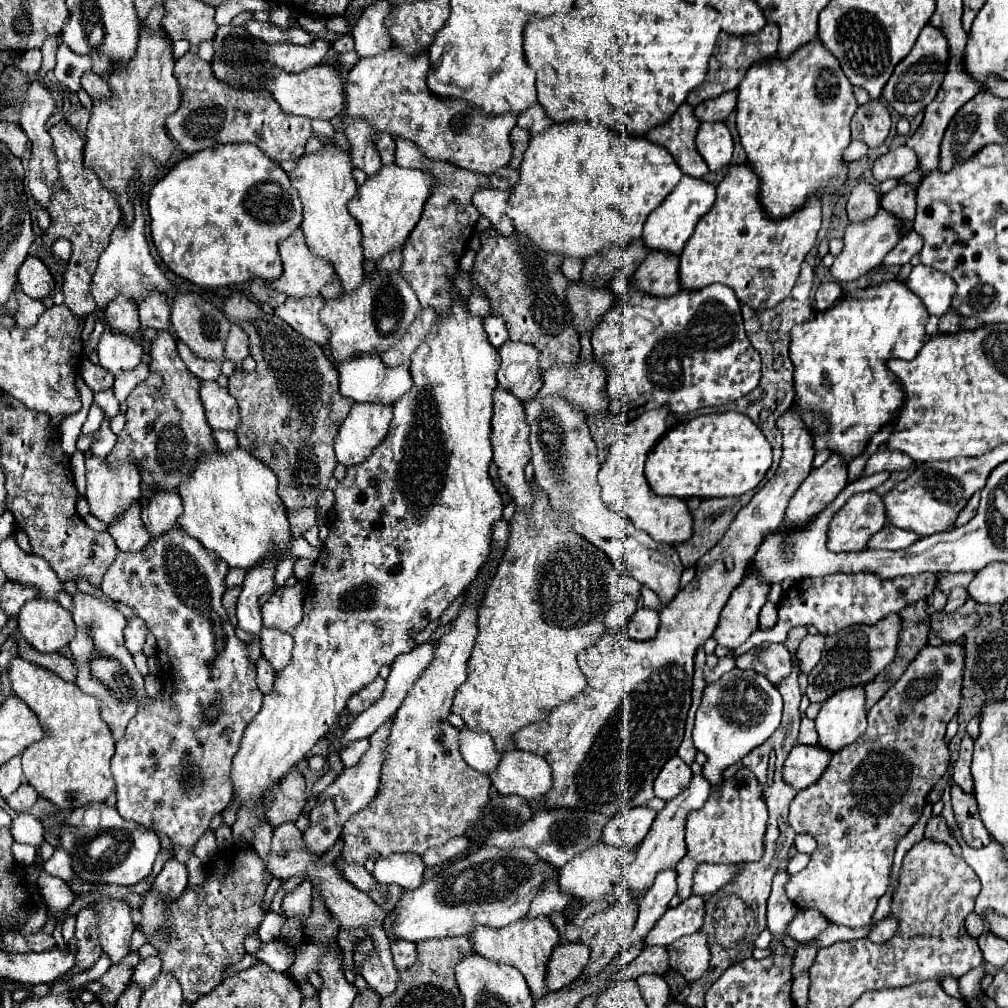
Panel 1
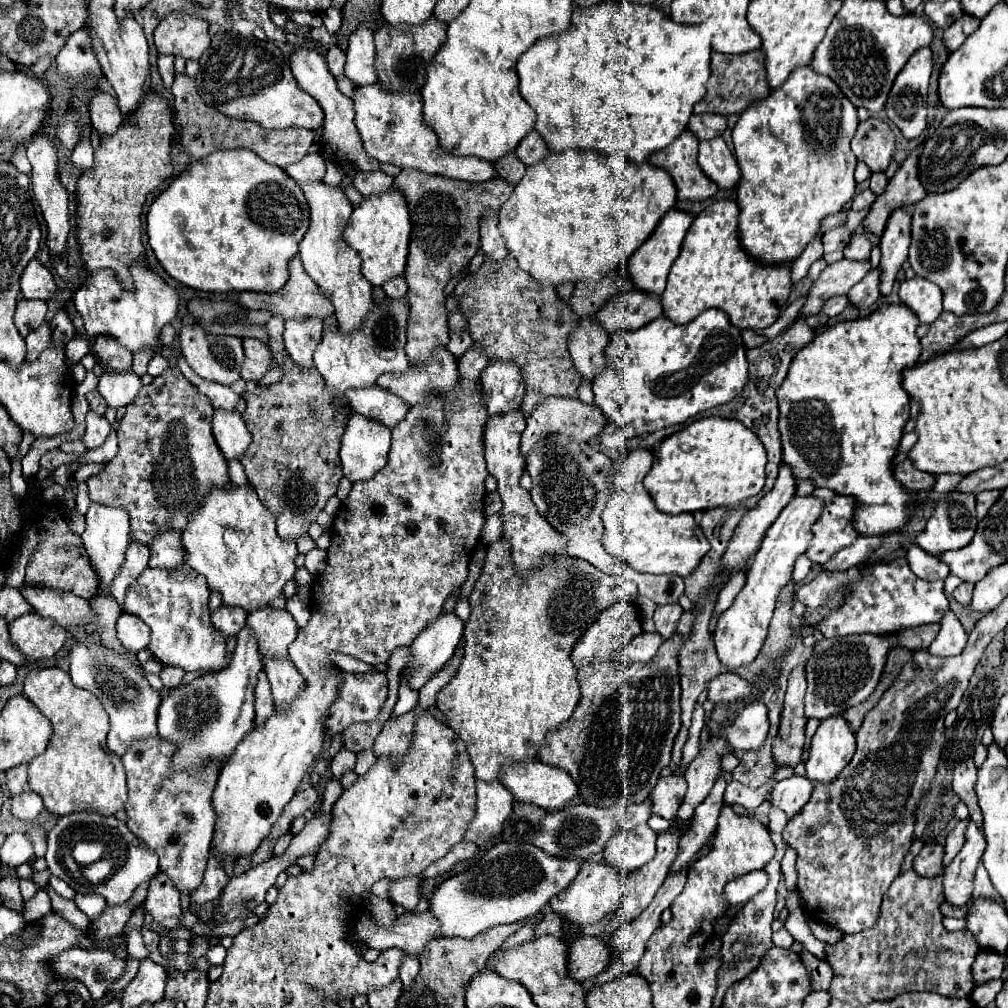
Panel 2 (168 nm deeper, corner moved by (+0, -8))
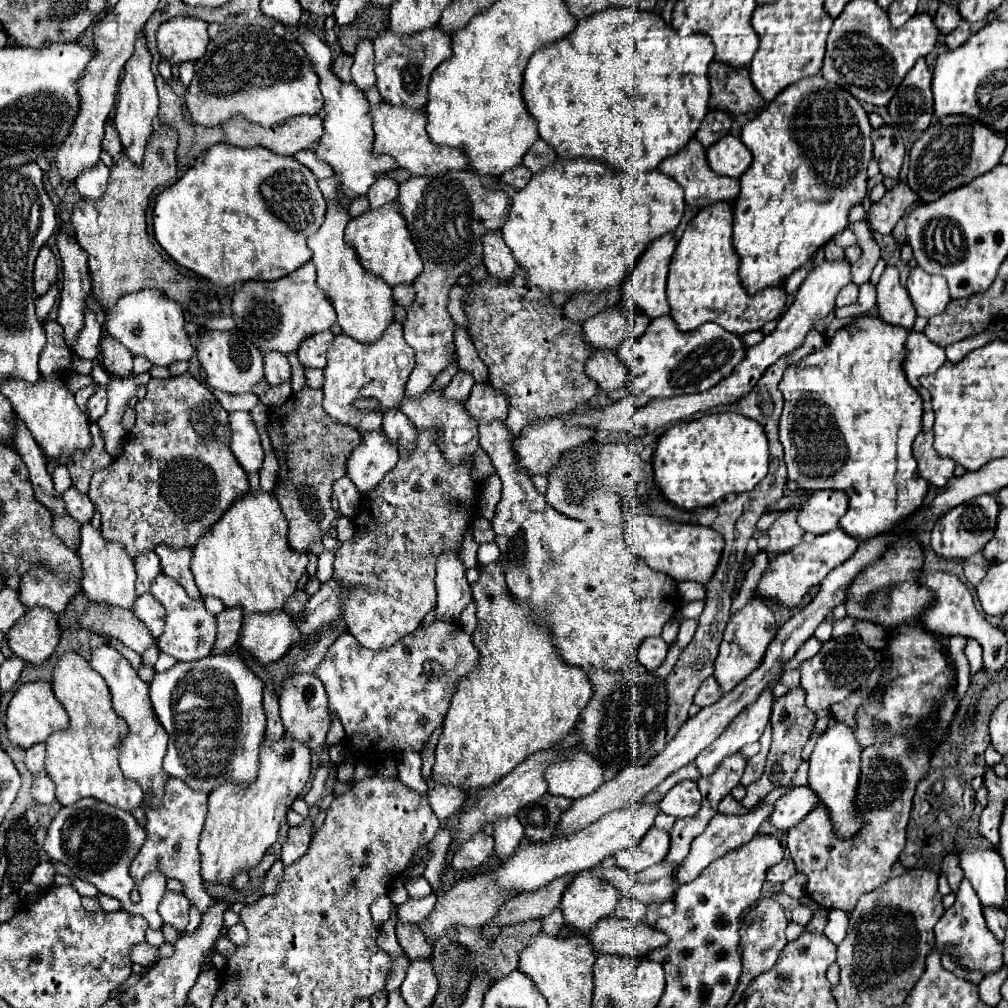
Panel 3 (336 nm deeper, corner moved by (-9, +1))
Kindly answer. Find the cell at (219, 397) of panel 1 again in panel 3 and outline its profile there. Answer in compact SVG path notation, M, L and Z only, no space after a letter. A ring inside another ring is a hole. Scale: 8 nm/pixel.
M230 412L228 418L230 418L230 430L232 430L230 448L236 460L242 464L246 472L258 472L262 468L264 450L260 444L258 430L252 422L252 416L248 412Z

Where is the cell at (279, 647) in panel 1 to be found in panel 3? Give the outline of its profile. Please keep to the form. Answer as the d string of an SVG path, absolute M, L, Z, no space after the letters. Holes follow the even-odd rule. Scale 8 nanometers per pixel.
M296 674L290 676L280 692L280 716L288 736L308 744L310 748L318 748L326 740L326 732L330 728L330 718L326 712L326 692L324 684L310 674Z

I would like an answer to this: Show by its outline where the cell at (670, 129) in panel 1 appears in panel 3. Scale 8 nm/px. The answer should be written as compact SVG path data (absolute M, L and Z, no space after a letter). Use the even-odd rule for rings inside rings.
M692 138L674 156L668 156L666 160L662 160L658 170L662 174L668 174L668 176L676 178L676 182L684 188L684 198L686 198L686 204L690 204L690 206L708 206L708 204L722 202L722 200L732 202L738 196L738 192L740 192L740 182L736 178L720 176L720 174L710 170L708 160L706 160L706 148L702 144L698 144L696 138Z

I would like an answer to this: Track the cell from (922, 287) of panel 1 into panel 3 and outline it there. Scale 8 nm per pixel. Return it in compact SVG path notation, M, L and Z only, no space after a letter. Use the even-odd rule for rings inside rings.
M918 266L910 272L906 288L908 288L908 294L912 298L912 304L918 316L932 318L940 314L950 302L946 280L942 280L942 276L932 276Z

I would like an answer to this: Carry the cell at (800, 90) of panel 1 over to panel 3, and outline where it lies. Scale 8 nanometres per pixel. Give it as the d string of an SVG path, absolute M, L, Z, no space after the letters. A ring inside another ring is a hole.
M820 74L810 76L810 78L802 78L794 84L790 84L788 88L784 88L756 118L748 120L742 126L742 142L750 148L754 162L752 166L744 172L744 176L740 176L740 194L734 202L734 246L738 256L742 256L742 270L740 270L740 280L746 286L746 290L750 294L756 294L758 290L766 288L766 286L782 286L784 280L802 264L806 264L810 260L810 256L824 246L826 242L832 240L834 234L842 232L848 226L848 208L854 204L860 204L862 198L868 192L868 176L866 176L866 168L868 162L872 158L872 142L870 142L870 132L872 126L868 122L868 114L862 108L862 104L846 90L838 88L836 84L830 84L828 80L824 80Z

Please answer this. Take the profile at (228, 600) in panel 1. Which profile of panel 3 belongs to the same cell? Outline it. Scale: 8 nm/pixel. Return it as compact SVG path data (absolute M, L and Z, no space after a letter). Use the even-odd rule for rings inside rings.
M240 606L234 608L226 608L224 612L220 612L216 616L218 622L218 638L214 644L214 654L218 652L226 652L230 648L236 646L238 636L240 636L240 628L242 628L242 620L244 620L244 612Z

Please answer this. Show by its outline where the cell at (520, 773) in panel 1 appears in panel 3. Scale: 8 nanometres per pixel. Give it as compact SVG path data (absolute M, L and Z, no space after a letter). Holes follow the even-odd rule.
M580 750L570 752L556 762L550 762L544 770L544 780L548 782L552 796L578 800L602 786L604 770L590 754Z

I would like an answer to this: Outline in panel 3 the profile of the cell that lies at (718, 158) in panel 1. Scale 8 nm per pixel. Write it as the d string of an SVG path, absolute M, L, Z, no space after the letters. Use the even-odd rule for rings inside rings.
M726 134L708 148L708 164L714 172L730 178L740 178L752 164L752 152L740 138Z

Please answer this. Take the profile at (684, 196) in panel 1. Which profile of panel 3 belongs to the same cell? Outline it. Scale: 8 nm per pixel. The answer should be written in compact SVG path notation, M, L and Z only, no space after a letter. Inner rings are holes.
M672 232L654 240L654 244L650 244L650 248L646 248L646 252L638 260L638 264L632 268L630 276L626 278L626 282L622 286L622 300L626 304L632 304L638 312L644 312L650 318L658 318L658 316L664 316L670 312L668 300L666 300L666 278L668 278L668 266L670 266L672 254L676 250L676 242L678 240L674 238Z

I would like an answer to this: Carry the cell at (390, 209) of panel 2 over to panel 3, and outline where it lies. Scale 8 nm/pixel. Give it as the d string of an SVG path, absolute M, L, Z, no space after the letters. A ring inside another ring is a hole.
M398 202L384 204L382 208L368 210L356 218L352 218L346 226L344 240L352 244L358 252L358 258L366 270L380 276L388 286L412 282L418 272L422 272L422 260L418 256L418 250L412 242L408 224L400 212Z

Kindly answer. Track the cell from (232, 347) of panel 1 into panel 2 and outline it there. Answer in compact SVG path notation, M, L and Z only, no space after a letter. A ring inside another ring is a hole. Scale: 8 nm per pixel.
M243 339L243 349L245 349L245 363L241 367L241 377L245 381L253 381L259 383L261 377L271 369L273 361L271 361L271 351L267 345L263 345L263 341L259 339Z

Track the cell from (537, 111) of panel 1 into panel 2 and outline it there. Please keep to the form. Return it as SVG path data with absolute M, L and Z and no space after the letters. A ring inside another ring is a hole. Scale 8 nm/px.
M531 131L517 147L517 157L529 167L529 165L537 165L537 161L543 161L543 157L547 157L549 149L545 145L545 141L535 133Z

